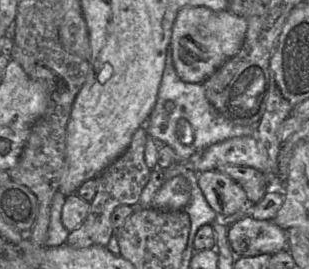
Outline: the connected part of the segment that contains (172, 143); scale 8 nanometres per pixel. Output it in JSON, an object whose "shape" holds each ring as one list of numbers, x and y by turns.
{"shape":[[169,45,157,102,144,127,149,136,170,146,179,161,188,161,193,154,218,142,257,133,257,124,238,125,223,117,208,101,203,84,182,81,174,68]]}

